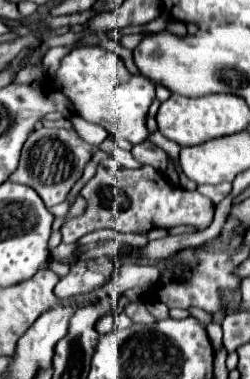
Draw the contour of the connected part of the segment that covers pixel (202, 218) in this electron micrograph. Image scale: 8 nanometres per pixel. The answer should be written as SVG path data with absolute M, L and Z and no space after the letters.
M101 150L94 153L92 159L87 163L82 177L72 187L69 193L70 205L75 202L75 197L79 193L86 199L86 211L82 215L66 219L62 223L62 227L60 227L62 243L76 243L82 235L104 229L104 227L116 229L120 233L148 233L152 229L192 225L202 231L214 219L212 199L200 195L198 191L170 187L166 183L164 175L158 173L150 165L144 165L140 169L124 169L122 165L118 165L112 157L107 157L107 154Z

